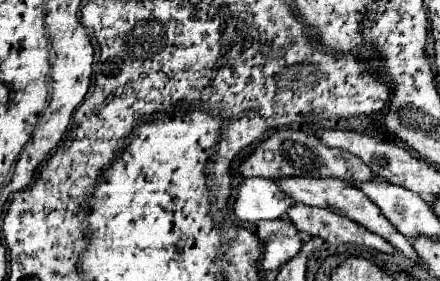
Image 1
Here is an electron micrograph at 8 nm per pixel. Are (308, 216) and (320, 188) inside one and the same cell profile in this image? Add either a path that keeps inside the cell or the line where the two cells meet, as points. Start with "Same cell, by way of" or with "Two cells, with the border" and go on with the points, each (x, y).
Two cells, with the border (296, 202), (304, 203), (304, 206), (318, 207), (344, 215), (356, 221), (359, 225), (363, 225), (371, 233), (376, 233), (385, 239)

